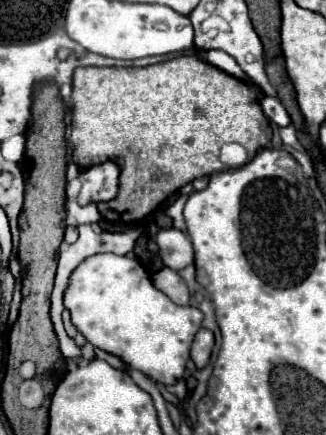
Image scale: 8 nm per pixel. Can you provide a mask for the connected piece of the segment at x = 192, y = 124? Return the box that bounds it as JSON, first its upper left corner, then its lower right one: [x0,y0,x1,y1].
[68,55,272,223]

